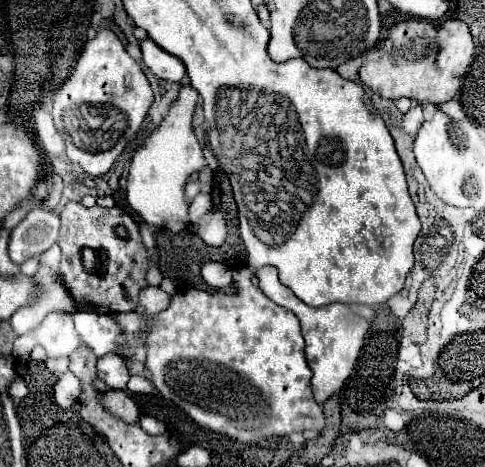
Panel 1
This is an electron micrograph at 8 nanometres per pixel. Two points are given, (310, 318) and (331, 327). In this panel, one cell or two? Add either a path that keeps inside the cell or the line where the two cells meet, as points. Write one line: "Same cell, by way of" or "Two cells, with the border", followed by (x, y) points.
Same cell, by way of (323, 320)

